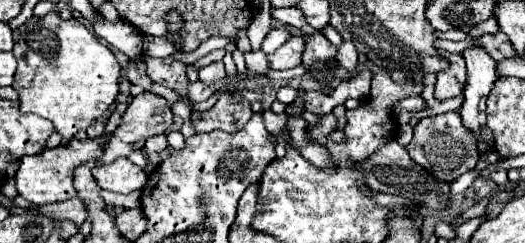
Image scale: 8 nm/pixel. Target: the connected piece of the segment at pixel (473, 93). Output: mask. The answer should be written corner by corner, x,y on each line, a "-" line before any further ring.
479,46
467,48
463,52
463,58
467,62
467,84
463,90
465,102
459,114
463,118
463,126
475,134
479,154
487,156
491,154
491,144
487,144
485,138
481,136
481,128
487,124
485,100
497,80
495,76
497,62

